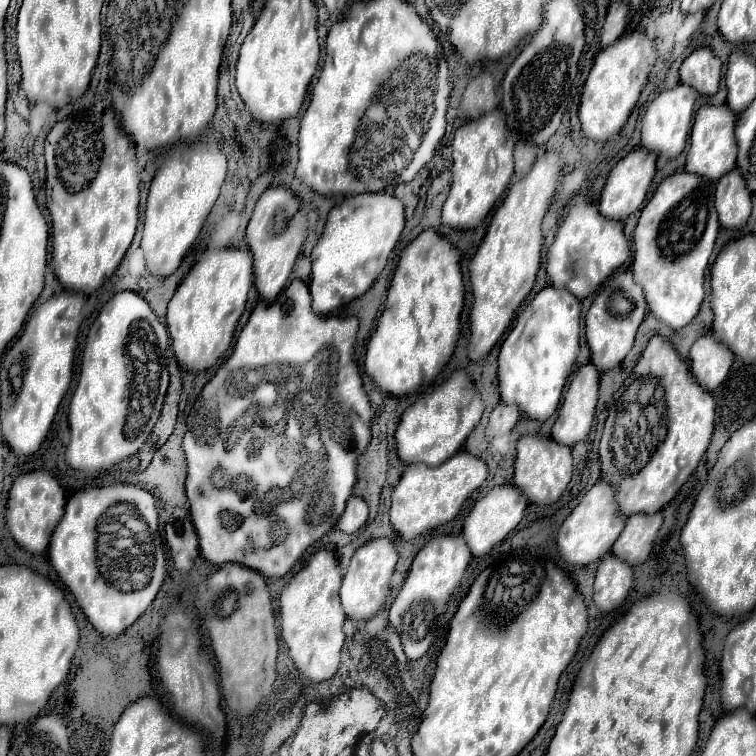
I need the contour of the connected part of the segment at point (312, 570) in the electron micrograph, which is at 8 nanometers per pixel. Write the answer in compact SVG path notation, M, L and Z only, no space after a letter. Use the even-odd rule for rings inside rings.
M330 549L316 551L306 567L298 571L284 587L280 597L280 629L288 645L294 665L312 681L330 679L340 663L340 649L344 643L342 625L346 621L344 609L338 599L342 569Z

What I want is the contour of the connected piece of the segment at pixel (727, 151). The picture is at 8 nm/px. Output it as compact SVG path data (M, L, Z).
M702 105L694 117L694 127L690 135L690 151L686 155L686 171L698 173L706 179L718 179L736 167L736 141L734 141L736 113L726 105Z

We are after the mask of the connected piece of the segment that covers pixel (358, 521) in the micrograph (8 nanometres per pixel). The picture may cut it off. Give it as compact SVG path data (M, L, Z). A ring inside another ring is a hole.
M350 497L348 499L348 505L338 521L338 527L344 531L344 533L356 533L368 519L368 505L360 499L360 497Z

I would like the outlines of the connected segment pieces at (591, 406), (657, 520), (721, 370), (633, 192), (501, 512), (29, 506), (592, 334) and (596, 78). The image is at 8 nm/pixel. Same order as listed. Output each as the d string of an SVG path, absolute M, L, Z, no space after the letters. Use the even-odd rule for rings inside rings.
M592 363L580 365L572 373L552 427L552 439L560 445L572 447L590 433L598 401L598 379L600 373Z
M636 513L628 517L624 531L616 539L612 553L630 565L640 565L648 559L656 533L662 527L662 513Z
M712 333L702 335L690 349L690 367L696 381L712 391L716 389L728 375L734 355L726 345L722 345Z
M634 149L630 151L624 159L620 159L616 163L616 167L610 171L608 175L608 181L602 189L602 197L600 197L600 213L604 217L610 217L610 219L626 219L630 213L638 211L646 199L646 193L650 189L650 183L654 179L654 171L656 171L656 159L658 155L656 153L650 153L648 149Z
M516 485L494 487L488 495L484 495L482 499L478 499L476 505L472 507L472 511L468 513L468 517L464 521L464 527L462 527L462 535L464 535L466 543L470 545L472 555L482 557L494 545L498 545L502 539L506 539L506 535L522 521L526 507L528 507L526 495Z
M48 471L22 473L14 479L10 495L8 495L6 527L22 549L26 549L28 553L40 555L46 551L54 527L58 525L58 521L64 515L64 505L66 505L64 489L60 487L60 483L56 481L56 477L52 473L48 473Z
M622 271L612 275L596 293L588 313L586 313L586 341L590 347L590 361L600 369L608 371L622 363L622 359L628 355L628 351L634 345L636 331L646 317L648 305L642 293L642 287L634 281L634 273Z
M642 31L622 35L614 45L606 47L596 55L578 109L582 131L588 139L606 141L624 127L632 113L632 107L636 105L642 93L642 87L646 85L648 73L652 71L656 59L658 59L656 43Z

